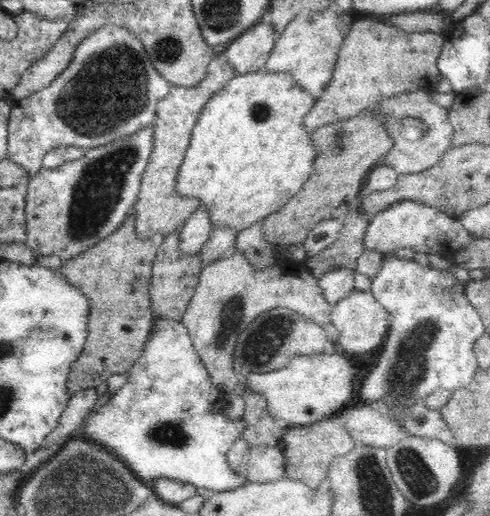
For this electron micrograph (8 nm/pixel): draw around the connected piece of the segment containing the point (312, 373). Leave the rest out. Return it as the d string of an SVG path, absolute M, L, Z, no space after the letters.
M324 351L316 355L298 355L286 367L269 371L267 374L249 373L242 382L245 383L245 387L249 387L253 393L259 393L266 400L266 414L283 419L289 427L307 426L326 417L331 417L352 399L352 393L354 393L354 373L352 373L354 365L352 361L352 357L337 352Z

